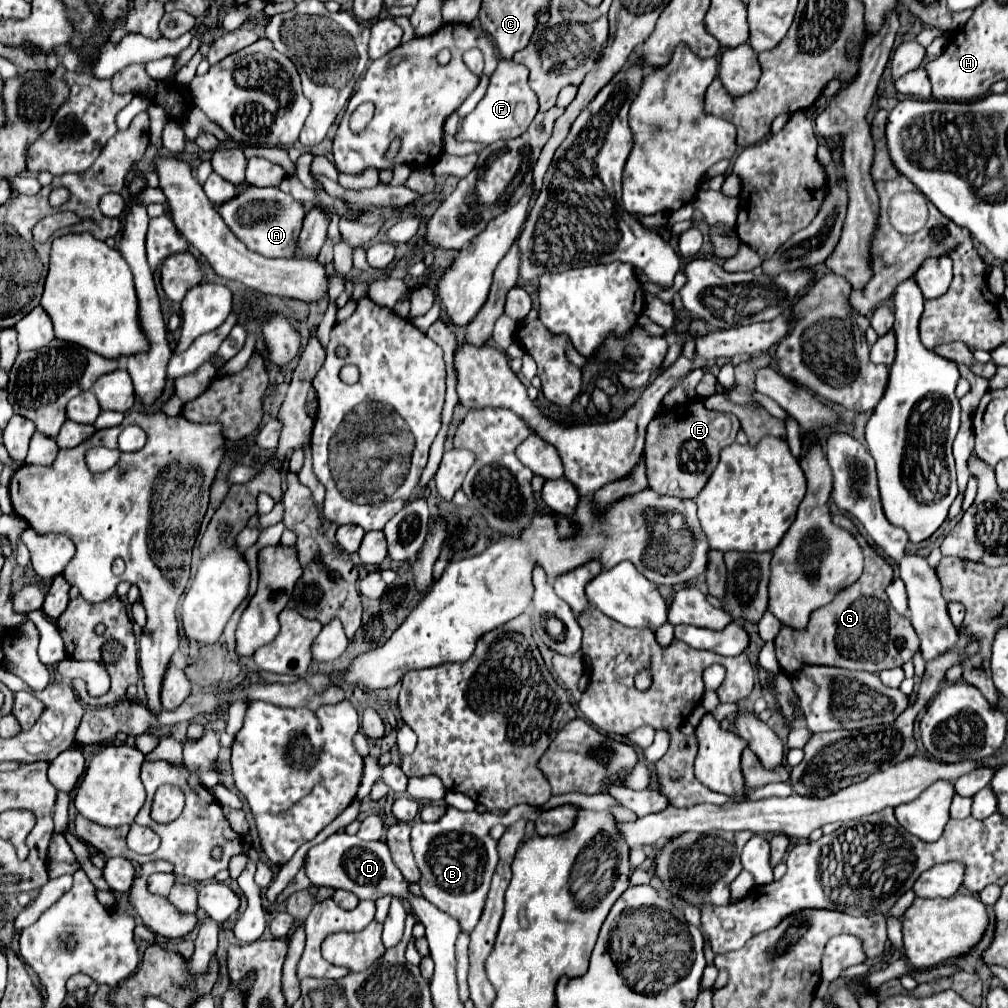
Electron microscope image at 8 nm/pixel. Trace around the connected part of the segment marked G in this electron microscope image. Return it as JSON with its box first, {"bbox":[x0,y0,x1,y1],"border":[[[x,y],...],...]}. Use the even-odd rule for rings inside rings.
{"bbox":[775,516,919,676],"border":[[[833,516],[837,526],[853,532],[857,542],[865,552],[865,570],[857,582],[847,586],[837,598],[815,610],[811,614],[809,626],[805,632],[789,630],[781,626],[779,636],[775,638],[775,650],[779,666],[785,674],[795,676],[803,670],[803,666],[837,666],[847,670],[865,670],[865,672],[881,672],[885,668],[903,666],[913,660],[919,652],[919,638],[909,622],[909,618],[899,616],[885,594],[885,588],[893,580],[891,566],[867,544],[867,540],[859,534],[855,524],[845,516]]]}

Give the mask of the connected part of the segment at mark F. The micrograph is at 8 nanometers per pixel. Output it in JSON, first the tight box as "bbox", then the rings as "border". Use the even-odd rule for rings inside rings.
{"bbox":[457,60,539,144],"border":[[[499,60],[497,70],[489,76],[485,96],[475,106],[475,110],[463,120],[463,126],[457,134],[457,138],[491,144],[491,142],[497,142],[497,140],[509,140],[509,138],[521,136],[539,110],[537,96],[529,88],[527,76],[529,76],[529,70],[523,64],[517,64],[513,60],[511,62]]]}

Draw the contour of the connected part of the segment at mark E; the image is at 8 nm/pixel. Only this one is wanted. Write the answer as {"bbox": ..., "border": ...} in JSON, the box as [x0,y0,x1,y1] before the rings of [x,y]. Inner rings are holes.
{"bbox":[645,398,739,498],"border":[[[693,398],[683,406],[661,410],[647,428],[645,466],[649,488],[657,494],[695,498],[713,474],[723,446],[735,442],[737,430],[739,420],[735,414],[709,410],[701,398]]]}

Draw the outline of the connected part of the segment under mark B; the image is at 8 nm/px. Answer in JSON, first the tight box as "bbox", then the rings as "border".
{"bbox":[411,806,499,932],"border":[[[447,806],[441,820],[431,826],[413,826],[411,846],[415,852],[415,862],[421,870],[421,892],[439,910],[457,918],[461,930],[471,932],[485,908],[485,898],[491,886],[491,876],[499,862],[497,840],[491,838],[491,828],[499,824],[493,812],[461,812]]]}

